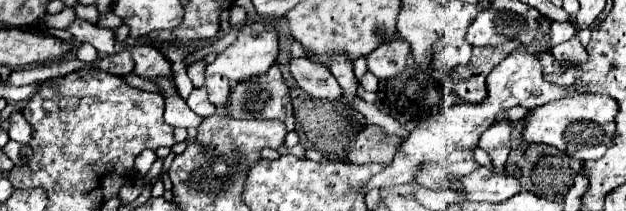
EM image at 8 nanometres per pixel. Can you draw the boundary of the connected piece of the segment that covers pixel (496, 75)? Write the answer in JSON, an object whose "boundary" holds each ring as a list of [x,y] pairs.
{"boundary":[[[542,18],[540,20],[540,30],[544,32],[540,42],[534,42],[530,46],[520,46],[516,48],[508,58],[504,58],[486,78],[486,92],[488,96],[480,102],[480,104],[462,104],[462,106],[450,106],[446,108],[440,116],[426,120],[422,124],[416,126],[416,130],[406,138],[406,142],[402,144],[402,150],[396,154],[394,162],[390,166],[386,166],[382,172],[378,172],[376,176],[370,178],[370,182],[364,186],[364,194],[372,188],[386,188],[386,186],[398,186],[398,184],[406,184],[412,182],[416,178],[416,172],[424,166],[424,164],[442,164],[450,152],[460,150],[460,148],[472,148],[478,144],[478,138],[482,136],[484,130],[488,130],[494,122],[496,116],[502,110],[514,108],[514,106],[522,106],[522,108],[538,108],[544,106],[546,102],[558,100],[562,96],[574,94],[576,88],[557,87],[550,82],[544,82],[541,76],[541,65],[538,61],[538,54],[550,50],[550,18]]]}

